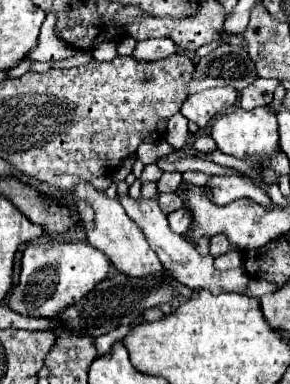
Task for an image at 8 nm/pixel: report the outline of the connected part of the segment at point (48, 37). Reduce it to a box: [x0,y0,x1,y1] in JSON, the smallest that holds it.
[28,16,76,62]

